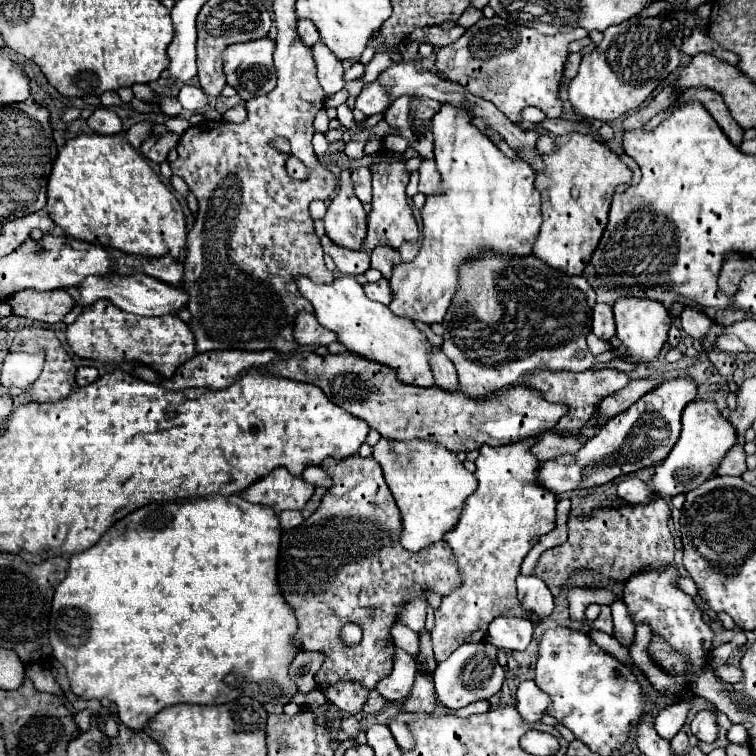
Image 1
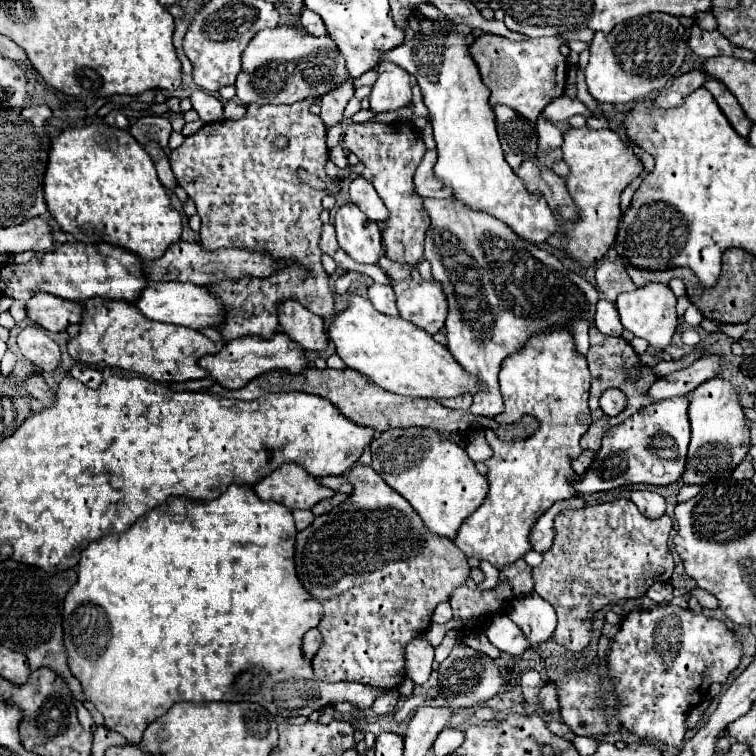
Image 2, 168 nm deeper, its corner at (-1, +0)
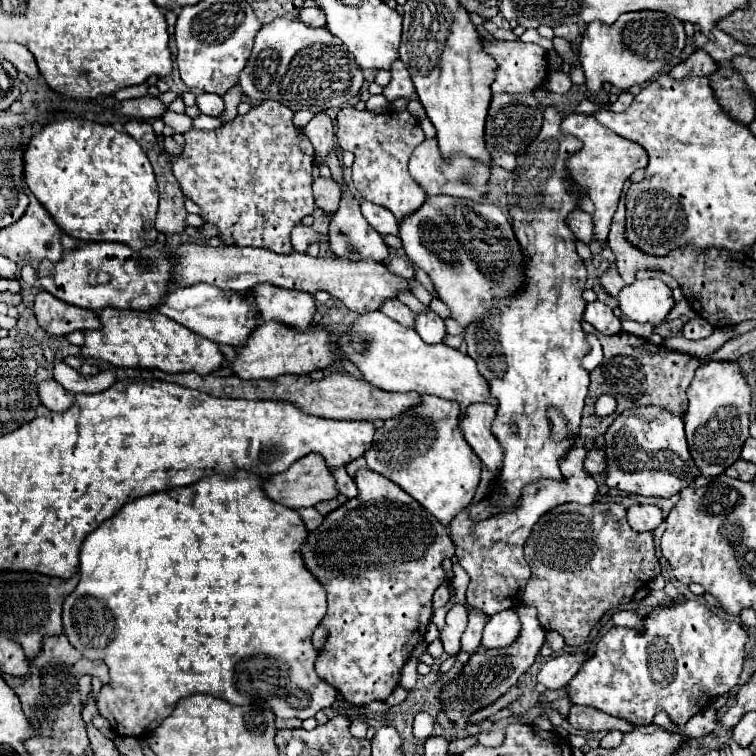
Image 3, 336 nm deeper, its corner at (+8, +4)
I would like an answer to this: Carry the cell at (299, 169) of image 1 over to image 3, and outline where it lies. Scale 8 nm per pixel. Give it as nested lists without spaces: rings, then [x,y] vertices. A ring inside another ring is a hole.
[[[316,178],[314,184],[314,200],[316,206],[322,208],[324,212],[336,212],[340,196],[342,196],[342,186],[334,178]]]

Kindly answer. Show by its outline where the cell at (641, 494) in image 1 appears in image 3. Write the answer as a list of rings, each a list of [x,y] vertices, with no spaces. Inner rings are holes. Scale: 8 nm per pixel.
[[[634,504],[628,508],[628,522],[636,532],[656,530],[662,522],[662,510],[654,504]]]

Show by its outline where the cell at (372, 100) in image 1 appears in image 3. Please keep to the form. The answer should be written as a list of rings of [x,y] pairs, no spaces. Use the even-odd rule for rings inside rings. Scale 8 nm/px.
[[[396,60],[390,68],[390,82],[388,86],[384,86],[384,92],[382,96],[388,100],[388,102],[394,102],[398,98],[412,98],[414,96],[414,84],[410,80],[410,74],[408,70],[404,68],[404,64],[400,60]]]

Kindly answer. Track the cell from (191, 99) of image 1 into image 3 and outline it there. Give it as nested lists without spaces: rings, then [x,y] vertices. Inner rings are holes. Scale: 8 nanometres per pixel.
[[[198,94],[196,96],[196,106],[200,108],[202,114],[208,114],[208,116],[218,116],[224,110],[224,102],[216,94]]]

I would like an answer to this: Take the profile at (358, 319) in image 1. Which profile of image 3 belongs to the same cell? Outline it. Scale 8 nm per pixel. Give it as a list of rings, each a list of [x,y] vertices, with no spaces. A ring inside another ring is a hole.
[[[380,310],[360,314],[352,324],[338,324],[336,348],[362,372],[362,376],[376,388],[386,392],[418,392],[434,394],[446,400],[458,400],[462,412],[474,402],[488,402],[496,406],[496,400],[490,396],[488,384],[476,368],[476,362],[446,344],[424,344],[414,328],[402,326],[400,322],[388,318]],[[352,338],[362,342],[362,350],[354,348]]]

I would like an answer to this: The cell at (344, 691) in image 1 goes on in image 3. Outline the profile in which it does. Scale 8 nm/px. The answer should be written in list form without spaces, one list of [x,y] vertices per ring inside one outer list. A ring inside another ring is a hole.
[[[236,470],[234,474],[220,474],[210,476],[208,480],[200,480],[192,486],[176,487],[160,491],[144,498],[136,498],[134,502],[128,502],[118,514],[102,522],[90,536],[84,540],[80,550],[80,582],[74,588],[72,594],[64,600],[62,610],[62,622],[64,622],[64,634],[68,636],[70,644],[80,650],[80,654],[88,660],[100,660],[108,666],[110,672],[110,684],[104,684],[98,692],[96,706],[98,712],[120,732],[120,736],[134,736],[144,738],[148,736],[170,712],[174,710],[176,702],[190,694],[212,694],[216,698],[222,698],[230,704],[252,704],[272,710],[280,718],[300,718],[306,720],[314,716],[318,710],[330,708],[336,700],[336,690],[320,680],[314,672],[314,660],[316,650],[310,644],[314,628],[320,624],[320,620],[326,614],[326,592],[322,584],[312,578],[312,574],[306,570],[300,546],[306,538],[306,528],[298,516],[296,510],[286,508],[282,504],[272,502],[264,490],[262,490],[262,476],[256,476],[252,472]]]

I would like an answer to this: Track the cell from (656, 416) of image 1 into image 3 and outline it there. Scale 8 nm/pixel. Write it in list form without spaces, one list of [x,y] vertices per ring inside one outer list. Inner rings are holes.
[[[648,406],[648,420],[640,416],[618,416],[606,430],[604,440],[606,486],[610,488],[668,498],[690,486],[698,476],[698,468],[694,466],[688,452],[684,422],[666,408]]]

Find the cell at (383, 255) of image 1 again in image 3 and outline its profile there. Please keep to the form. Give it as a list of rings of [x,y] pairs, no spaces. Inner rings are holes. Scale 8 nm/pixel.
[[[394,256],[394,258],[386,264],[386,268],[388,268],[392,274],[400,276],[400,278],[412,278],[412,276],[414,276],[412,264],[410,264],[406,258],[402,258],[402,256]]]

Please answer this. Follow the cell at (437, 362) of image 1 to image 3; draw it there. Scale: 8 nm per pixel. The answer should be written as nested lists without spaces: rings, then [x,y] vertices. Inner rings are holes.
[[[422,396],[420,406],[384,422],[384,426],[376,430],[372,448],[364,454],[370,470],[398,484],[406,494],[410,494],[420,506],[424,506],[424,510],[428,510],[444,526],[448,526],[450,520],[468,506],[468,502],[472,500],[476,492],[476,486],[480,482],[480,472],[482,472],[480,458],[466,444],[458,428],[460,424],[458,416],[460,416],[460,404],[456,404],[456,400],[444,400],[438,396]]]

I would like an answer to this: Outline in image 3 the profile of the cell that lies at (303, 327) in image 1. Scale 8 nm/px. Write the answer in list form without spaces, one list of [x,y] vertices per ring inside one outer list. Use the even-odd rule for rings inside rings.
[[[258,284],[252,288],[264,322],[282,322],[294,330],[308,330],[316,312],[314,296],[300,290],[284,290],[272,284]]]

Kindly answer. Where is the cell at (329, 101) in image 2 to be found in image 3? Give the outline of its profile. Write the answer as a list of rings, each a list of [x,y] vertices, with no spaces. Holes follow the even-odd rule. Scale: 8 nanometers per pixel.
[[[326,112],[316,114],[316,116],[304,126],[302,132],[310,138],[314,150],[316,150],[316,162],[318,162],[318,158],[322,158],[324,154],[328,154],[330,150],[336,148],[334,124],[332,124],[332,120],[330,120],[330,116],[328,116]]]

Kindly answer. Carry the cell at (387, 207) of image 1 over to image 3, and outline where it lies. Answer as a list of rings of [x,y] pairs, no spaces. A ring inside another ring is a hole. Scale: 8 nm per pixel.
[[[352,106],[342,108],[336,120],[336,138],[340,148],[350,150],[356,156],[352,166],[352,180],[358,194],[378,206],[388,208],[398,222],[416,212],[426,200],[424,190],[420,190],[408,172],[408,158],[412,150],[424,140],[418,120],[408,110],[376,114],[368,110],[360,112]]]

